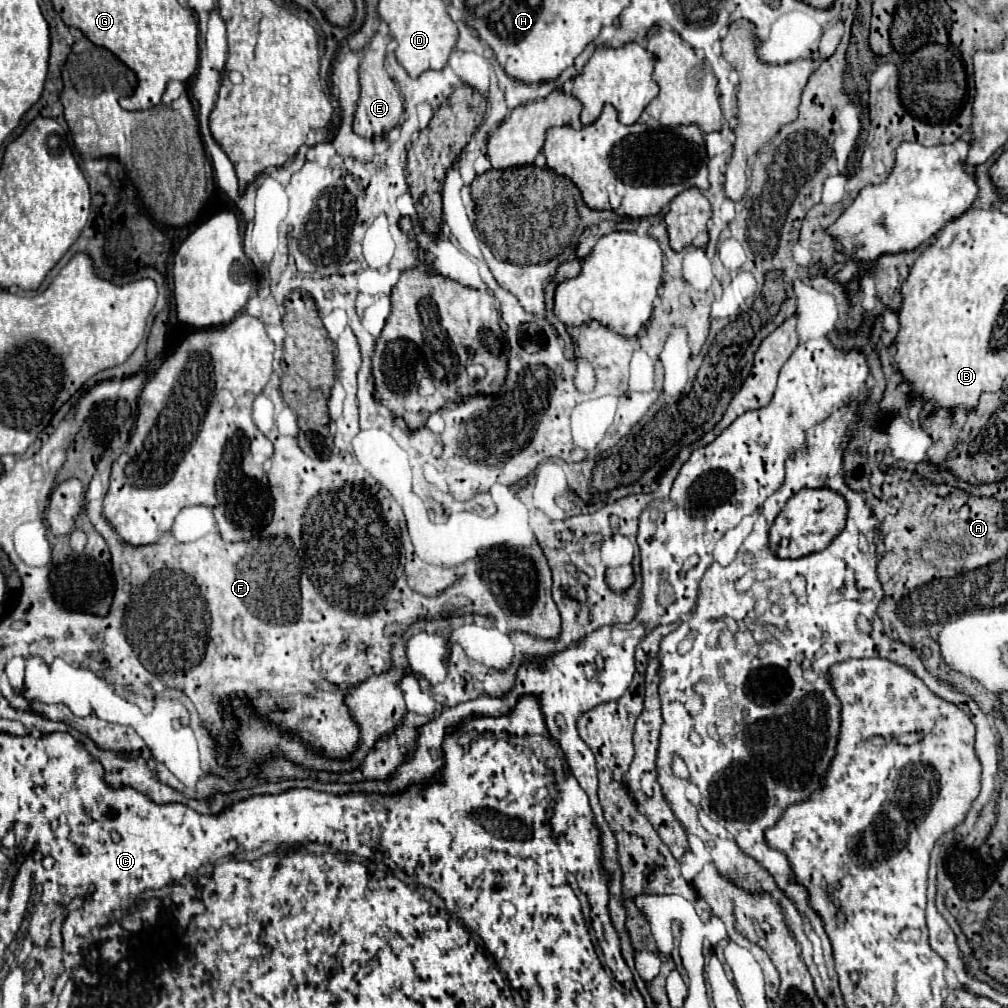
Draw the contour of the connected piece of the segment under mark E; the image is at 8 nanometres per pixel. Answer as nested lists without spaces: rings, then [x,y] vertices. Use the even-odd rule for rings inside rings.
[[[377,31],[369,43],[369,47],[365,49],[365,57],[361,61],[359,67],[359,79],[361,79],[361,97],[357,103],[357,111],[355,111],[355,119],[353,119],[353,129],[357,135],[361,137],[377,137],[377,135],[385,135],[389,133],[401,119],[403,115],[403,101],[401,95],[393,83],[393,79],[387,75],[385,71],[385,51],[387,45],[391,41],[391,35],[385,31]]]

